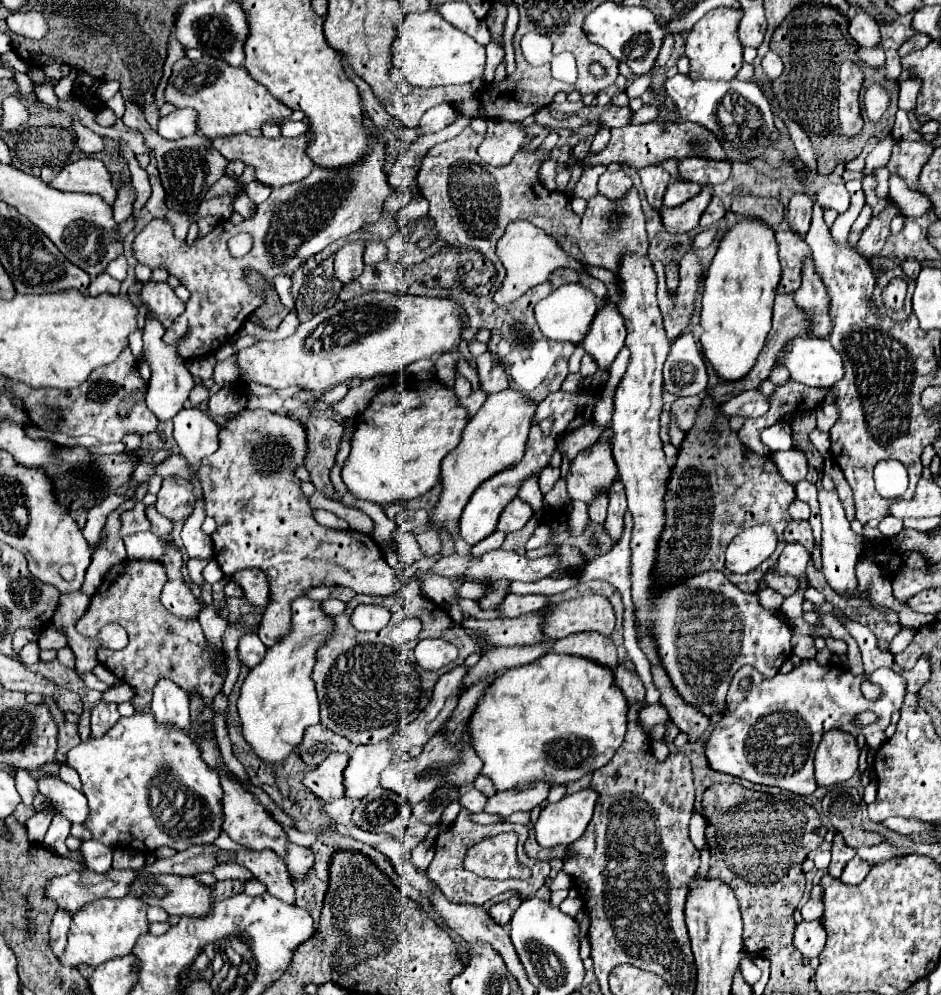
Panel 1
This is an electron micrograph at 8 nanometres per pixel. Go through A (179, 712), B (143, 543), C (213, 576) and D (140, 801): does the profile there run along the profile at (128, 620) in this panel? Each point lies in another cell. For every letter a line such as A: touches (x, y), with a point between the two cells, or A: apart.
A: touches (170, 682)
B: touches (144, 558)
C: apart
D: touches (142, 711)

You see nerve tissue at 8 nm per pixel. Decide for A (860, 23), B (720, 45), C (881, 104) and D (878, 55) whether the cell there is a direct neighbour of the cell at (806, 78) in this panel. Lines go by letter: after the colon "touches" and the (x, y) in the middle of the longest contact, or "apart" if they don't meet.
A: touches (851, 35)
B: apart
C: touches (867, 115)
D: touches (857, 56)

